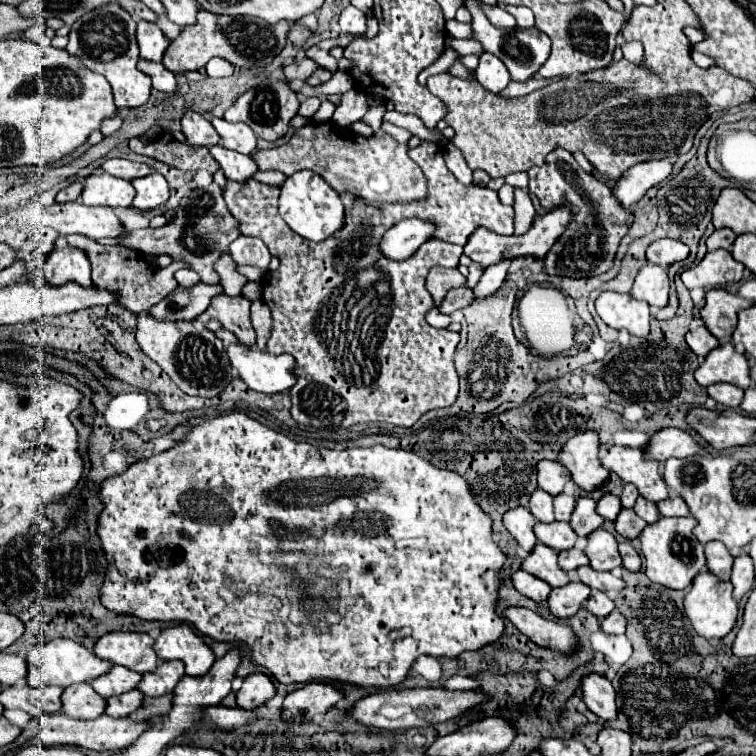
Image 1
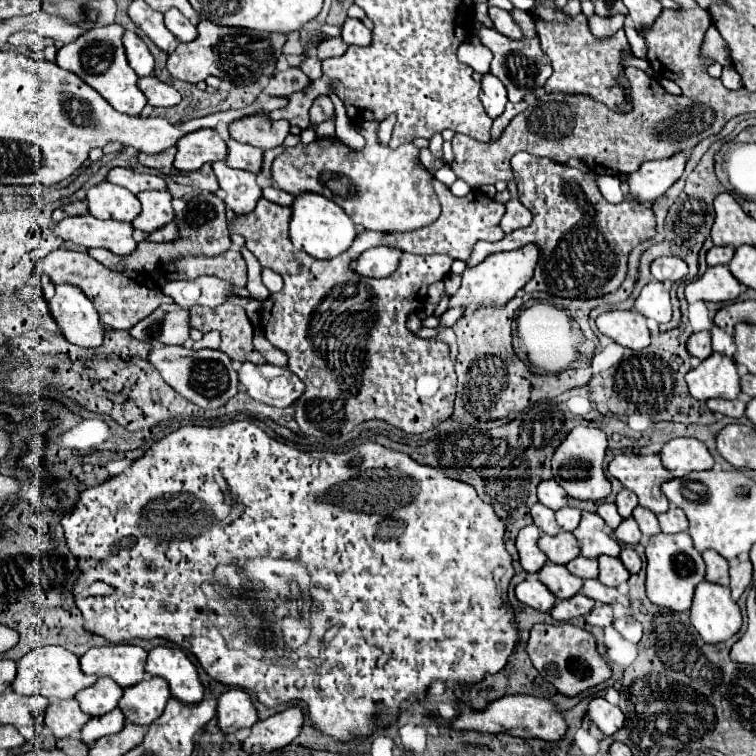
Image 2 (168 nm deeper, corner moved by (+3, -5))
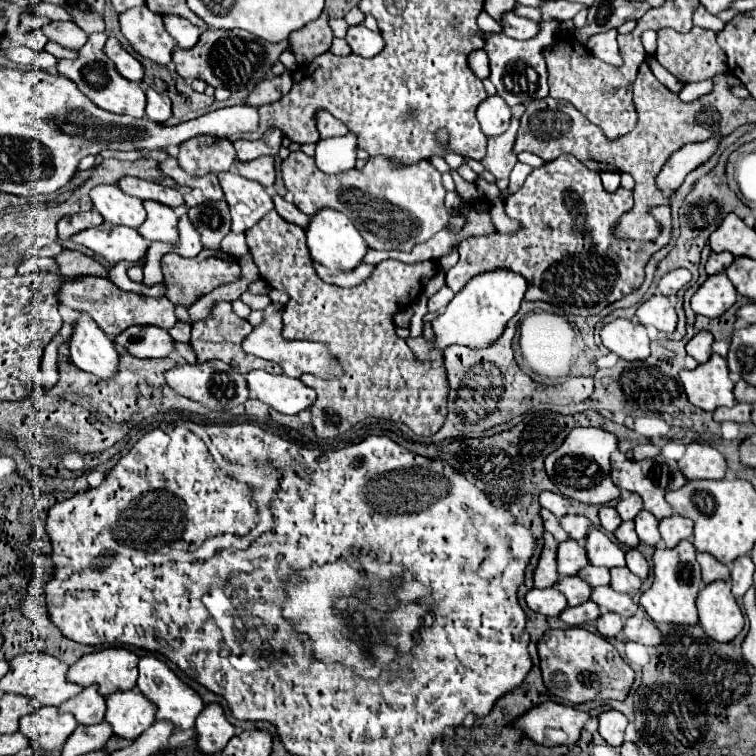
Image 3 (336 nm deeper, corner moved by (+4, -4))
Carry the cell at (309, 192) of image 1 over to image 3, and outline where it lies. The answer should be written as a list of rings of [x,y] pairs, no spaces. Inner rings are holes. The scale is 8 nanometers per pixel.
[[[319,210],[311,218],[305,234],[307,234],[307,248],[309,248],[311,258],[331,270],[341,270],[341,272],[355,270],[363,262],[363,258],[369,250],[367,242],[359,234],[359,230],[349,222],[349,218],[345,214],[341,214],[337,210]]]

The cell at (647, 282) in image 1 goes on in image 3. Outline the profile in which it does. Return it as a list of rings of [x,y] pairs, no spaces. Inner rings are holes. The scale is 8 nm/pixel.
[[[655,294],[645,304],[641,304],[637,308],[637,318],[643,326],[655,326],[665,334],[675,332],[677,326],[677,312],[673,302],[661,294]]]

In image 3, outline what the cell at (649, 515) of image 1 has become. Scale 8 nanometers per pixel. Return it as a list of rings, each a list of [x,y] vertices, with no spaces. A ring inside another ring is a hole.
[[[641,510],[641,514],[637,514],[637,518],[635,518],[639,540],[649,546],[657,546],[661,542],[657,524],[659,524],[659,520],[653,514],[649,514],[647,510]]]

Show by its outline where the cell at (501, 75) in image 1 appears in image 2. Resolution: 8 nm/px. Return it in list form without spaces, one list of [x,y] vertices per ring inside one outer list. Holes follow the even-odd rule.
[[[490,71],[482,75],[482,91],[480,91],[480,101],[486,109],[486,113],[494,119],[498,117],[502,111],[504,111],[504,105],[508,103],[508,97],[506,97],[506,87],[504,83],[492,75]]]

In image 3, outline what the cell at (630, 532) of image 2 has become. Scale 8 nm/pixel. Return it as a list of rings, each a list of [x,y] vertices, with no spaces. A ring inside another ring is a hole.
[[[631,520],[629,522],[621,522],[621,526],[615,532],[615,538],[621,544],[629,546],[629,548],[635,548],[639,544],[639,538],[637,538],[637,532],[635,532],[635,524]]]

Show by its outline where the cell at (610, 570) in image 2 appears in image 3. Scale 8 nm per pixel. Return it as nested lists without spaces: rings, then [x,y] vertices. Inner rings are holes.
[[[627,566],[623,568],[613,568],[611,570],[611,588],[623,594],[637,594],[641,588],[641,578],[637,578]]]

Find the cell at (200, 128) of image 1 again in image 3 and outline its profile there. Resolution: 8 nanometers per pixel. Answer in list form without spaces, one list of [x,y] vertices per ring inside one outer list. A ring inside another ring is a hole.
[[[203,136],[191,138],[179,146],[179,164],[189,174],[205,176],[205,174],[219,174],[227,172],[235,162],[235,148],[229,140]]]

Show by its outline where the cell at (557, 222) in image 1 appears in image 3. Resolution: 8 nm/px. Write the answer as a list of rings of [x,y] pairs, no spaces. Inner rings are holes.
[[[495,270],[493,274],[479,274],[457,294],[443,314],[439,314],[431,326],[433,326],[433,348],[447,348],[451,344],[467,346],[473,350],[481,350],[491,346],[501,338],[501,334],[507,328],[507,322],[519,312],[519,306],[523,302],[523,294],[527,290],[525,278],[519,274],[513,274],[511,270]]]

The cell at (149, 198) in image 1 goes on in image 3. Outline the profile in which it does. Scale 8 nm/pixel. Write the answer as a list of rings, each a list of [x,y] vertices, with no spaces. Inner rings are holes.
[[[153,200],[145,202],[145,210],[147,210],[147,220],[139,228],[141,236],[151,242],[177,244],[179,218],[175,216],[175,212],[169,210],[169,206],[161,206],[159,202],[153,202]]]

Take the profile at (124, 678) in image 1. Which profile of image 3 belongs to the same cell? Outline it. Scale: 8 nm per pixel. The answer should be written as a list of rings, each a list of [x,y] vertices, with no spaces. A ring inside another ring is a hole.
[[[87,686],[75,698],[61,704],[59,710],[71,712],[77,724],[83,724],[83,726],[99,724],[105,718],[105,698],[97,694],[97,686]]]

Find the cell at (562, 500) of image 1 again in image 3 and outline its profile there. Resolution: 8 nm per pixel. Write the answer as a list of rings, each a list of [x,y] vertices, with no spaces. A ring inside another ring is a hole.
[[[565,516],[561,518],[561,526],[563,530],[569,534],[569,538],[577,540],[577,542],[583,542],[589,534],[589,528],[591,528],[591,522],[585,518],[585,516]]]

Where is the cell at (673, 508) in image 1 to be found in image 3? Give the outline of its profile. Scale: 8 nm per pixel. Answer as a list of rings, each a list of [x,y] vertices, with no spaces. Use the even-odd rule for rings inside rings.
[[[673,514],[671,518],[665,518],[659,522],[659,532],[661,532],[663,544],[667,548],[673,548],[677,546],[677,542],[693,538],[693,522],[689,518]]]

